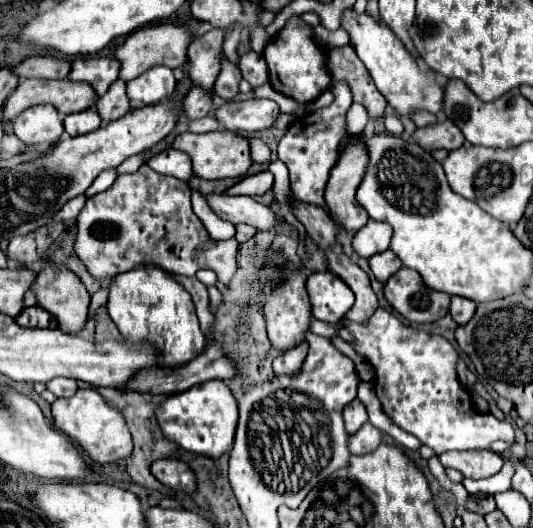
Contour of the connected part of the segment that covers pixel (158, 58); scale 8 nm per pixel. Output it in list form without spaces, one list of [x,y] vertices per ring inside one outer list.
[[[157,24],[157,26],[147,26],[147,28],[139,28],[135,30],[123,46],[117,48],[115,56],[119,56],[121,62],[121,72],[119,78],[123,80],[131,80],[141,76],[143,72],[147,72],[153,66],[167,66],[167,68],[183,68],[189,60],[187,60],[187,48],[193,40],[193,34],[183,28],[183,26],[175,26],[175,24]]]

